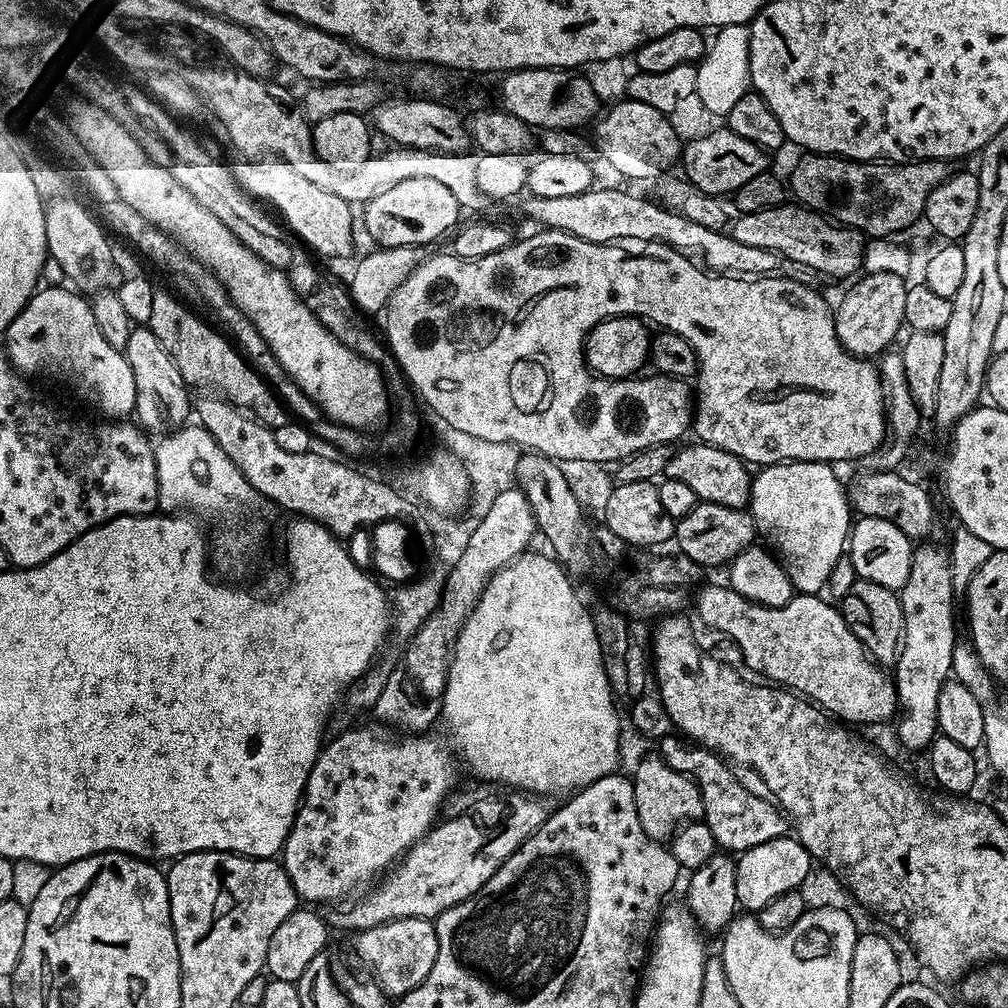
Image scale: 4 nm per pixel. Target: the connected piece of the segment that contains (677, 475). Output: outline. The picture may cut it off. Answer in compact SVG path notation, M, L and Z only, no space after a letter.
M692 442L689 448L677 447L665 466L663 475L669 480L686 482L686 486L694 490L697 501L705 504L743 509L749 507L753 473L743 460L721 448L703 442Z

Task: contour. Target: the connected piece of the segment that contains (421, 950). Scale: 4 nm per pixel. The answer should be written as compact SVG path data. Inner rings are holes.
M422 918L391 920L367 928L355 939L357 958L376 975L375 983L392 998L405 996L410 990L417 988L426 978L426 974L430 974L434 958L438 958L436 925L432 920Z

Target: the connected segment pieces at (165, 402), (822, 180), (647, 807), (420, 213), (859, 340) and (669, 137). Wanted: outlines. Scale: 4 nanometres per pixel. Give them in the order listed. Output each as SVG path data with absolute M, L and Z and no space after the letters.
M136 326L130 334L130 342L126 342L122 351L134 370L136 387L134 416L139 427L148 434L153 434L152 432L167 434L177 428L185 427L187 420L184 419L190 416L189 389L184 383L182 374L178 374L178 366L174 366L170 354L166 354L162 342L154 338L154 334L147 326Z
M808 154L792 172L790 192L805 208L856 228L868 238L888 238L891 232L911 229L923 217L930 194L948 179L949 165L942 160L861 162L831 154Z
M658 754L645 755L630 779L638 822L652 840L667 841L680 825L699 821L703 817L704 807L698 786L689 776L671 768Z
M408 178L406 182L398 182L398 186L385 190L363 205L362 212L364 228L377 240L380 248L425 246L439 236L447 237L457 227L456 219L462 216L454 194L430 178Z
M867 273L861 275L856 282L841 298L840 305L835 305L836 333L841 346L851 356L876 358L893 347L892 339L896 335L899 337L900 328L905 327L906 294L909 287L905 283L905 277L896 273Z
M627 98L613 103L609 108L612 109L609 112L607 109L602 118L595 121L594 148L597 153L604 152L605 162L618 175L628 180L652 182L667 173L675 160L677 163L681 159L682 139L675 133L672 121L665 113L654 110L654 106L645 106L643 102Z

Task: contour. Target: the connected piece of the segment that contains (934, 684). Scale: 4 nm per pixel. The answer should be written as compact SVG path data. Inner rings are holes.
M932 542L921 543L924 545L921 548L919 545L913 551L910 578L906 578L906 582L898 589L904 619L904 639L894 665L898 705L896 736L901 746L912 752L919 748L927 749L938 735L938 694L952 676L952 655L958 639L956 612L952 609L954 593L948 561L949 549L928 543Z

